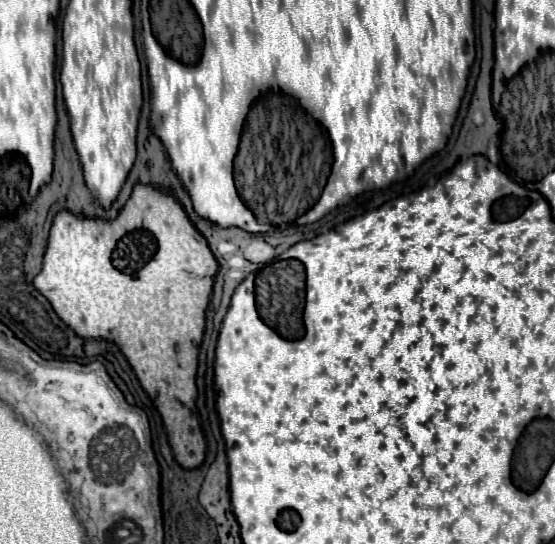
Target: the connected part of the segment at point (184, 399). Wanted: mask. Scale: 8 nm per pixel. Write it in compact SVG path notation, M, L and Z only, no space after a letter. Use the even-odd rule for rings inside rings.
M138 184L134 186L134 192L130 196L130 200L124 204L124 208L120 210L116 220L104 222L104 220L92 220L92 218L80 218L74 216L66 210L58 212L52 228L50 228L50 238L48 238L48 246L46 246L46 254L44 254L44 264L42 270L38 272L38 276L34 278L34 288L38 288L38 292L42 292L42 296L46 296L46 300L50 300L54 312L60 316L60 320L70 326L76 336L82 338L102 338L102 340L112 340L118 344L118 348L122 350L122 354L126 356L126 360L130 362L130 366L136 372L136 378L140 382L140 386L148 392L148 396L152 398L152 402L156 404L158 412L164 422L166 434L168 434L168 442L170 448L174 450L174 460L182 466L182 468L198 468L204 462L204 454L206 454L206 442L196 418L196 366L198 366L198 348L202 344L202 336L204 336L204 324L206 324L206 308L210 302L210 292L212 292L212 284L214 284L214 274L218 272L218 262L212 256L208 242L202 238L202 234L194 228L194 224L188 220L186 212L182 210L182 206L178 204L178 200L172 194L164 194L158 188L152 186L144 186Z

